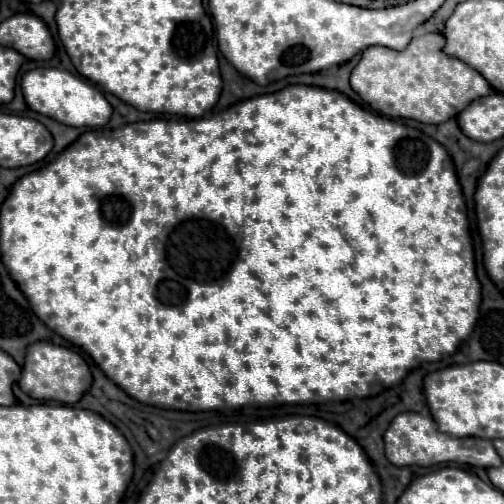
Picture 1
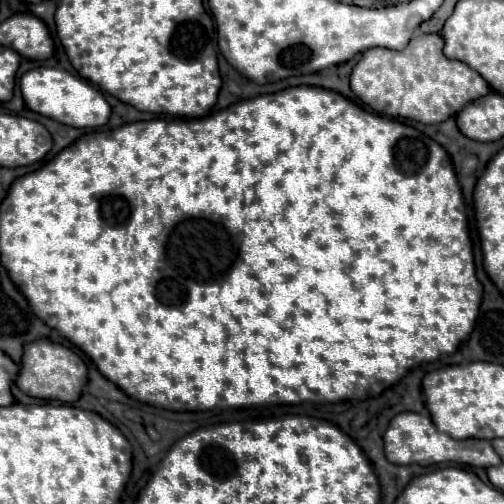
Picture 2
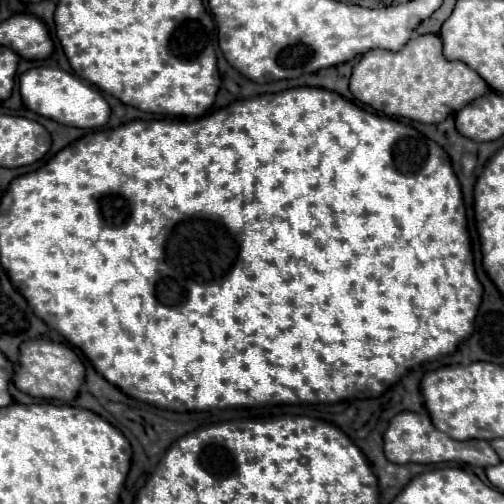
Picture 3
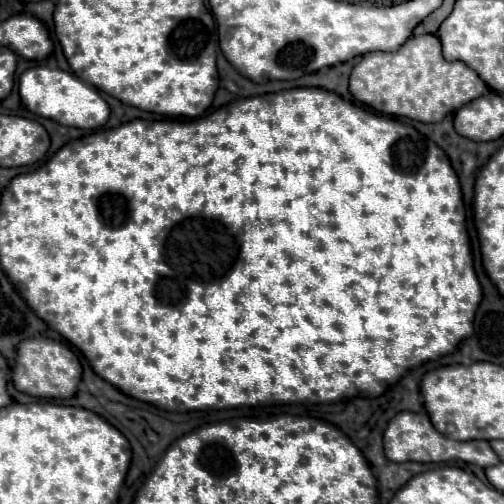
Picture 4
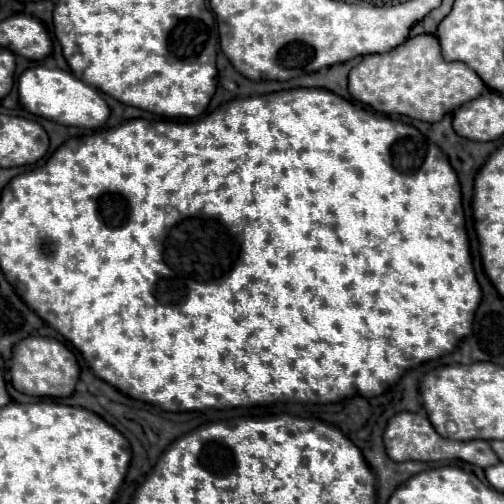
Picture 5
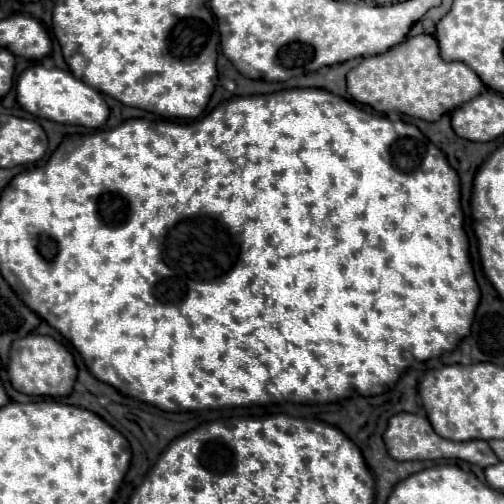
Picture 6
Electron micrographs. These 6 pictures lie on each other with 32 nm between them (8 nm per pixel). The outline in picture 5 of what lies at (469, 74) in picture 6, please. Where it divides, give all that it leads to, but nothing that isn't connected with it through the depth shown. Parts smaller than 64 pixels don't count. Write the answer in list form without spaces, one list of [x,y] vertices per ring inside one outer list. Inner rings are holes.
[[[420,34],[408,38],[392,52],[364,56],[362,62],[350,70],[348,90],[354,100],[372,106],[376,112],[394,112],[422,122],[440,122],[446,114],[480,96],[486,86],[464,62],[446,62],[436,36]]]

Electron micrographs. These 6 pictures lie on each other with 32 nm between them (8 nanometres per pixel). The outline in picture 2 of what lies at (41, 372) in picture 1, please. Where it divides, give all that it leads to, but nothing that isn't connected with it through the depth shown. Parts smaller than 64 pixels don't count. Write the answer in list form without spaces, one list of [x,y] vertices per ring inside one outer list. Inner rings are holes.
[[[36,340],[24,346],[22,368],[16,384],[28,396],[72,404],[80,398],[82,388],[88,384],[88,368],[74,350],[62,344],[54,344],[50,340]]]

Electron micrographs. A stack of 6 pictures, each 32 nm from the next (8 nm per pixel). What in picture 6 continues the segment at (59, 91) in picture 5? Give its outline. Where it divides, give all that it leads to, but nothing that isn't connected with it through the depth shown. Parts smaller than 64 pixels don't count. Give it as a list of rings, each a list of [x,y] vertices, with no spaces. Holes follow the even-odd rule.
[[[44,66],[26,68],[18,76],[16,92],[18,92],[18,104],[24,110],[28,110],[30,114],[34,114],[38,118],[54,120],[58,124],[100,128],[100,126],[104,126],[104,122],[108,118],[108,106],[102,100],[100,92],[60,68],[44,68]]]

